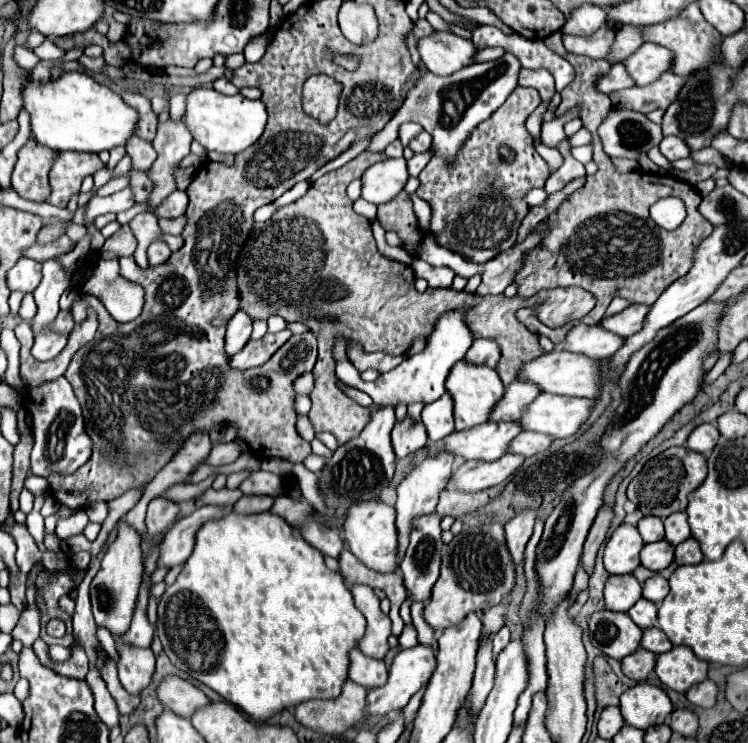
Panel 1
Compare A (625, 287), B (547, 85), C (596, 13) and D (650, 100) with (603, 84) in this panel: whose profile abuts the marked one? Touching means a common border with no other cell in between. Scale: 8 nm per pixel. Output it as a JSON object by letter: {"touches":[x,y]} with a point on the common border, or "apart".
{"A":{"touches":[597,79]},"B":"apart","C":"apart","D":{"touches":[621,89]}}

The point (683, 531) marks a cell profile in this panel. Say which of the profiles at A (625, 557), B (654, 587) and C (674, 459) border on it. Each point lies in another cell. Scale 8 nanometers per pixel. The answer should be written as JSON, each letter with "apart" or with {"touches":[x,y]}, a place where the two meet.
{"A":"apart","B":"apart","C":{"touches":[673,513]}}

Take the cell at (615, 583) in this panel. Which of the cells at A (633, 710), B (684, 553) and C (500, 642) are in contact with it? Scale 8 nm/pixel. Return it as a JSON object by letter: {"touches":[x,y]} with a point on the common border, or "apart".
{"A":"apart","B":"apart","C":"apart"}

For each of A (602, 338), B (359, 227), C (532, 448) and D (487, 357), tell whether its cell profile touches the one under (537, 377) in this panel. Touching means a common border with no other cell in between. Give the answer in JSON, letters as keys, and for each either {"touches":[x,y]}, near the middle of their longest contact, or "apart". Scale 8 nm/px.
{"A":{"touches":[581,354]},"B":{"touches":[525,361]},"C":"apart","D":"apart"}

